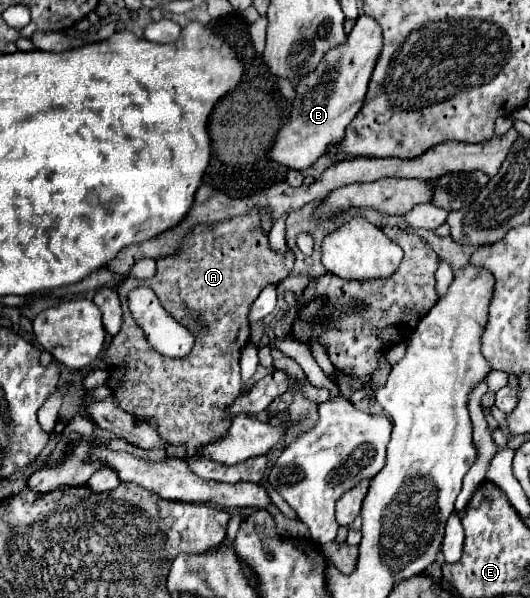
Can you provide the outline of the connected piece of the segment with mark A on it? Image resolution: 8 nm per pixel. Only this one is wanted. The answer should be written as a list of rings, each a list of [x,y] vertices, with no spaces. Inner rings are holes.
[[[252,208],[246,216],[228,222],[196,224],[174,254],[156,260],[154,278],[138,280],[128,276],[118,286],[124,316],[120,332],[112,336],[110,348],[104,354],[104,362],[110,368],[106,384],[124,412],[140,420],[156,420],[160,436],[174,446],[184,446],[192,472],[202,478],[262,484],[268,476],[268,456],[254,456],[228,466],[202,458],[196,452],[220,440],[232,424],[228,408],[240,396],[240,352],[250,340],[250,306],[264,286],[278,286],[292,268],[294,252],[288,250],[282,254],[270,248],[258,208]],[[136,286],[150,286],[164,310],[194,332],[194,348],[188,356],[168,358],[158,352],[148,352],[148,342],[139,336],[143,330],[128,312],[126,296]]]

